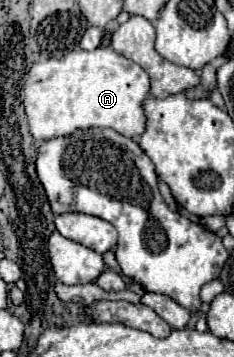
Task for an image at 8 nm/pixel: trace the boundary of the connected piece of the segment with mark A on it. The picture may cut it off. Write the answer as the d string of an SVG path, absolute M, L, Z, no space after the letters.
M98 47L94 51L74 49L68 55L45 58L30 67L24 83L24 107L32 137L40 141L70 135L76 129L90 129L90 127L110 127L120 135L140 137L146 125L142 103L148 97L148 91L150 91L150 77L146 75L146 71L132 59L116 53L112 47Z

